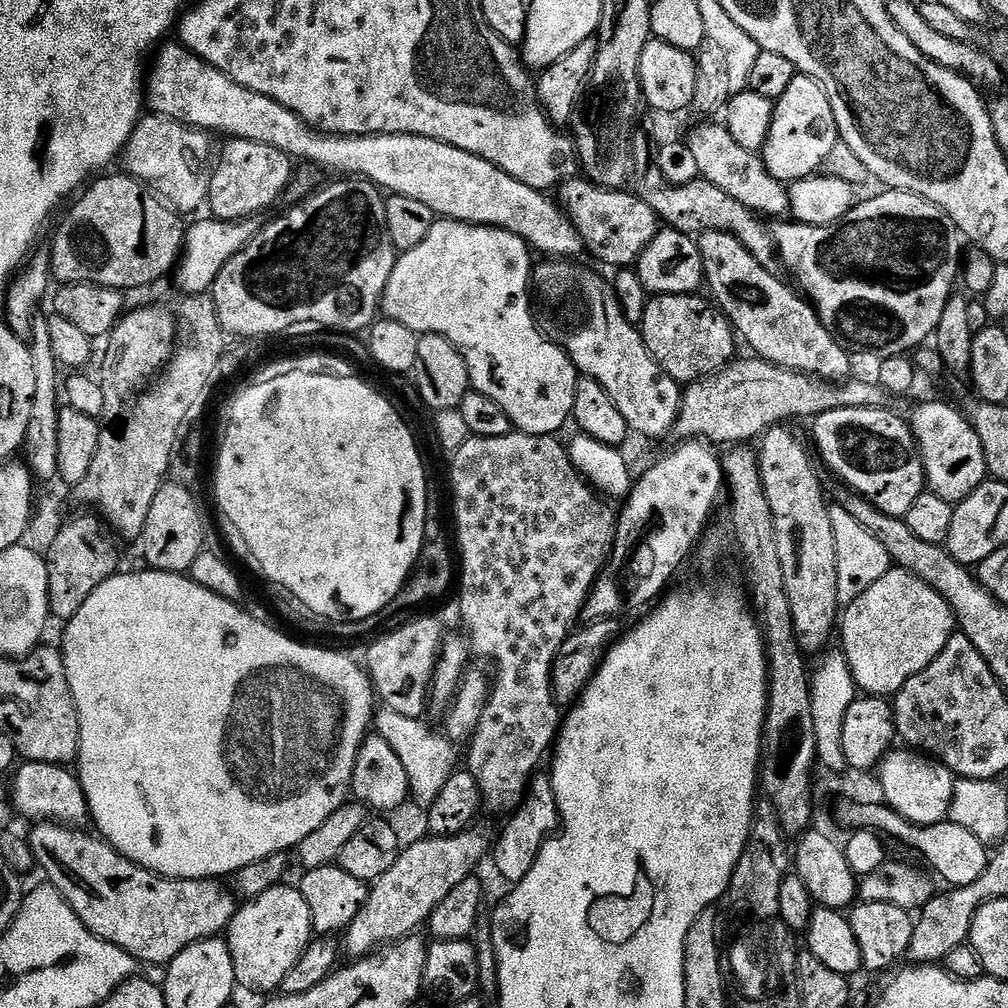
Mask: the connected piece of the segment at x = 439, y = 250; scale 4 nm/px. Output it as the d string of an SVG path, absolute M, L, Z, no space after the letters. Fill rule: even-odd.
M440 218L433 223L431 230L424 235L417 244L410 248L405 248L399 253L400 257L396 260L396 265L392 268L392 273L387 273L386 279L382 284L382 308L384 304L383 315L390 320L402 322L406 327L411 328L417 334L427 334L437 332L439 336L444 336L452 345L462 354L462 358L468 367L468 378L471 387L477 392L486 394L502 406L505 417L512 420L517 429L522 432L534 432L540 435L555 433L555 428L560 428L564 423L569 423L572 411L574 410L574 394L576 393L576 382L578 373L576 365L567 352L560 347L555 339L546 337L540 333L540 328L536 325L536 320L532 317L532 308L534 312L534 300L530 295L530 285L532 283L532 269L534 267L533 253L529 245L525 243L524 237L515 236L506 228L495 228L491 224L469 224L462 220L451 218Z

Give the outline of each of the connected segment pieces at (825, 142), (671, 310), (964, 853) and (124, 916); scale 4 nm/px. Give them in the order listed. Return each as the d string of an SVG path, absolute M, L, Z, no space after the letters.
M803 74L793 75L793 80L784 88L780 97L775 97L772 120L764 139L762 157L769 173L781 182L790 182L802 175L811 175L821 167L833 143L838 140L834 110L830 110L830 98L826 90L814 78Z
M691 292L653 295L644 308L644 317L638 320L640 335L650 354L661 370L677 382L691 381L737 355L738 336L731 321L719 307L711 304L711 308L701 296Z
M887 807L886 811L886 830L887 832L902 840L906 845L914 848L920 852L925 860L946 880L950 882L949 885L959 886L972 883L979 878L981 872L984 871L987 864L988 850L985 843L978 839L976 835L970 830L966 830L964 826L960 826L949 820L943 820L934 824L915 824L912 820L900 815L892 807Z
M45 820L36 822L32 825L32 833L27 833L26 839L29 847L35 856L35 863L41 868L44 867L44 872L52 887L59 890L66 898L66 902L74 910L74 914L78 914L78 918L82 918L82 922L86 927L103 940L109 940L111 944L117 944L122 950L126 950L131 956L135 956L137 961L148 964L160 964L159 966L167 965L176 953L181 952L187 944L192 944L196 940L202 940L206 936L216 936L223 933L230 919L229 913L224 913L224 888L219 879L216 878L201 878L199 880L175 880L172 876L160 876L157 872L151 872L149 868L144 868L140 863L134 860L127 860L121 852L116 851L111 844L105 842L99 835L91 834L87 836L84 832L79 832L81 829L76 826L61 824L54 820Z

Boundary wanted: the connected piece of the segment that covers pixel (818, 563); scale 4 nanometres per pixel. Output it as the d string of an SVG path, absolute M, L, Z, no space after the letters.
M776 424L764 430L759 439L757 460L763 489L766 490L774 522L774 540L778 551L778 562L782 566L783 586L785 587L790 614L796 634L805 645L820 644L828 636L830 628L838 622L838 604L840 600L837 586L837 562L834 532L830 523L829 505L826 492L814 470L810 456L803 442L788 428Z

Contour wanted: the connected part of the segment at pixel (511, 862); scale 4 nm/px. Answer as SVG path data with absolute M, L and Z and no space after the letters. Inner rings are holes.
M536 774L531 777L526 791L523 793L524 801L520 809L508 820L508 825L500 832L500 837L491 845L490 858L496 863L500 876L509 882L520 880L528 873L537 853L540 852L544 841L559 829L560 811L556 805L556 799L552 793L552 782L547 775Z

